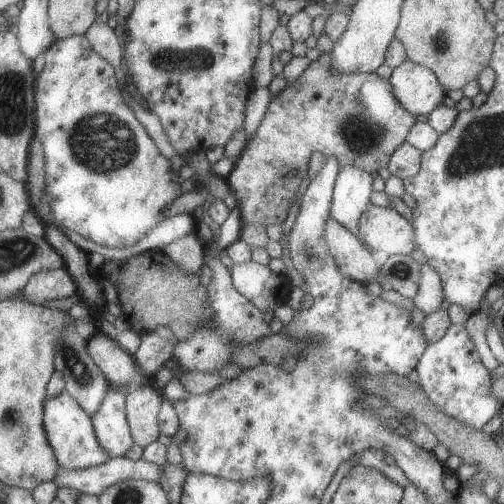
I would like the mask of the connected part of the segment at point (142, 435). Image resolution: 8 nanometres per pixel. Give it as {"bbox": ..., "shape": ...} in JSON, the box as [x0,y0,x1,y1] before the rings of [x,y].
{"bbox":[125,386,163,448],"shape":[[[139,386],[125,395],[125,416],[133,442],[143,448],[159,438],[157,414],[163,402],[162,390]]]}

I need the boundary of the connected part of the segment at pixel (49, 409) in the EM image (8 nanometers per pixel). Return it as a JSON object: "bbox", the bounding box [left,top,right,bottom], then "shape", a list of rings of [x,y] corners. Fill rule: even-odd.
{"bbox":[43,391,107,470],"shape":[[[67,391],[60,392],[55,397],[46,397],[43,402],[43,432],[47,444],[55,456],[59,467],[67,470],[83,470],[107,462],[107,452],[97,444],[90,417]]]}

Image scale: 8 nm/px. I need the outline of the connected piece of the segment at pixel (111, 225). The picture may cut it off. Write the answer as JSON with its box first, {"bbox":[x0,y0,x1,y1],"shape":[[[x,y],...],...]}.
{"bbox":[34,35,183,248],"shape":[[[73,35],[64,39],[54,39],[51,46],[45,50],[44,66],[39,74],[34,77],[35,90],[35,126],[34,137],[41,142],[43,148],[43,156],[45,159],[45,168],[43,168],[44,191],[49,202],[49,210],[54,218],[55,224],[59,227],[73,230],[83,236],[85,240],[90,240],[99,246],[109,248],[123,248],[123,246],[131,246],[135,244],[143,234],[147,234],[151,228],[155,228],[161,220],[165,220],[165,208],[179,198],[183,193],[180,190],[182,179],[173,176],[169,158],[165,158],[158,150],[151,137],[147,134],[143,125],[135,118],[131,109],[123,102],[121,98],[120,86],[117,84],[113,66],[106,60],[103,60],[89,44],[85,35]]]}

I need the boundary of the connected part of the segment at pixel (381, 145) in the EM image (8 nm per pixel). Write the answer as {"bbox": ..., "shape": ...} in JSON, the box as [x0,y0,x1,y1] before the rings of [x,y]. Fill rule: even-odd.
{"bbox":[226,52,415,226],"shape":[[[329,52],[320,53],[320,55],[313,61],[310,61],[307,67],[303,70],[300,76],[293,82],[285,86],[277,95],[271,94],[271,102],[265,110],[265,114],[259,122],[259,126],[255,129],[251,140],[247,142],[245,148],[238,154],[234,161],[233,168],[230,170],[226,178],[226,183],[230,187],[231,193],[234,193],[239,200],[239,208],[241,208],[239,220],[242,224],[263,224],[263,226],[270,225],[271,223],[281,224],[287,216],[287,210],[291,206],[291,200],[295,197],[295,192],[303,179],[303,176],[307,172],[307,162],[309,162],[309,156],[311,152],[321,152],[325,156],[333,156],[339,164],[339,170],[343,166],[347,166],[348,163],[355,165],[361,170],[365,170],[369,174],[373,172],[377,173],[379,168],[385,168],[388,166],[387,161],[391,156],[391,153],[405,141],[405,135],[409,132],[411,126],[415,121],[415,115],[409,114],[400,104],[399,101],[393,96],[392,86],[387,79],[383,79],[376,75],[374,72],[371,73],[353,73],[353,74],[339,74],[331,70],[331,58],[329,58]]]}

